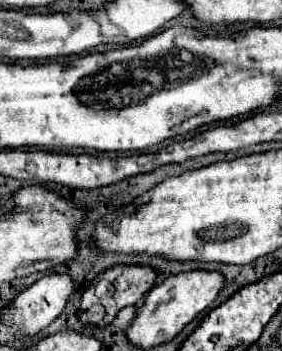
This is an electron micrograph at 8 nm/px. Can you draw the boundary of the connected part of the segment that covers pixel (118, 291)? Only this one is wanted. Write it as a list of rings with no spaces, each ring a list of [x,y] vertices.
[[[118,264],[104,270],[84,290],[80,318],[88,322],[86,308],[90,308],[92,304],[100,304],[104,306],[104,322],[112,322],[124,306],[136,304],[138,300],[144,298],[142,296],[144,276],[146,276],[146,292],[148,292],[158,276],[154,268],[140,266],[140,264]]]

